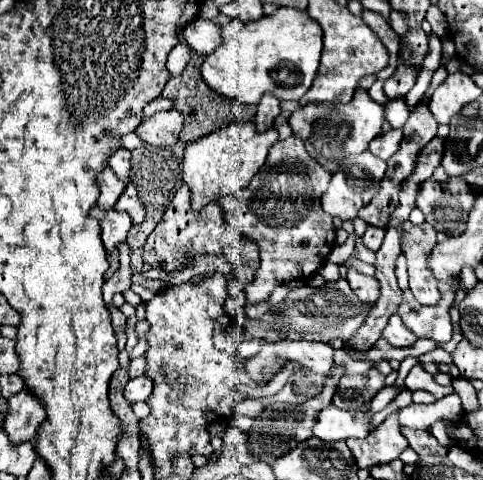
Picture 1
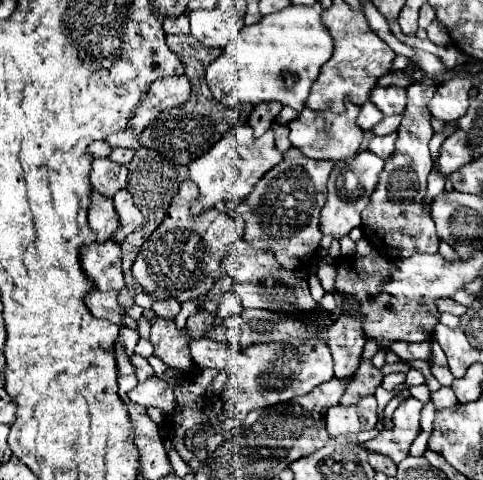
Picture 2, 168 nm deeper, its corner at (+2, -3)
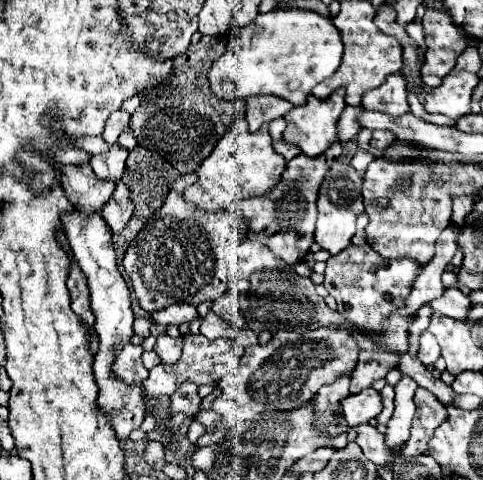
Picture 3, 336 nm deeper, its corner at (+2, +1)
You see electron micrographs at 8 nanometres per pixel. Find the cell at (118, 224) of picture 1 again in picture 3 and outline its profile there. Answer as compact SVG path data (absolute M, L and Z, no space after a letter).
M89 164L61 166L61 186L67 200L83 214L99 212L115 190L113 180L97 180Z

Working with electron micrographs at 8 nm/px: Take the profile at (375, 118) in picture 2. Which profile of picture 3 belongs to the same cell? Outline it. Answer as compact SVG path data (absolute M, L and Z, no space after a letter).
M347 106L343 110L343 114L339 116L339 140L341 140L341 144L353 140L355 134L361 132L361 126L359 126L359 120L357 120L359 114L361 114L361 108Z

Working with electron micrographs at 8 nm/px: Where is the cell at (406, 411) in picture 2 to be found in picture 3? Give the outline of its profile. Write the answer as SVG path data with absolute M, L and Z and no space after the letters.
M417 388L415 406L417 406L417 412L411 424L411 438L401 450L401 458L405 460L423 454L425 452L423 448L427 448L427 442L431 440L435 428L447 418L445 406L437 400L435 394L431 394L425 388Z

